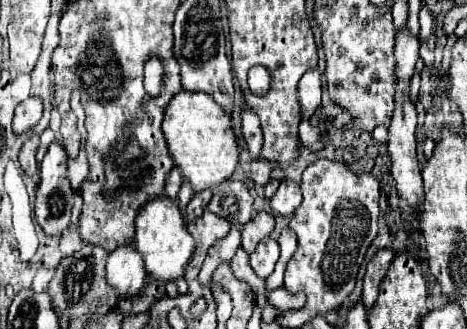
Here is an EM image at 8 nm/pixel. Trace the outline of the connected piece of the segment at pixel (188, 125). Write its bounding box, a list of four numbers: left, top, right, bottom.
[163,90,239,212]

